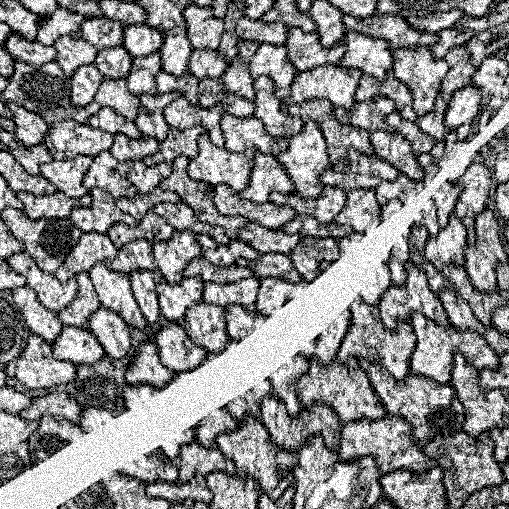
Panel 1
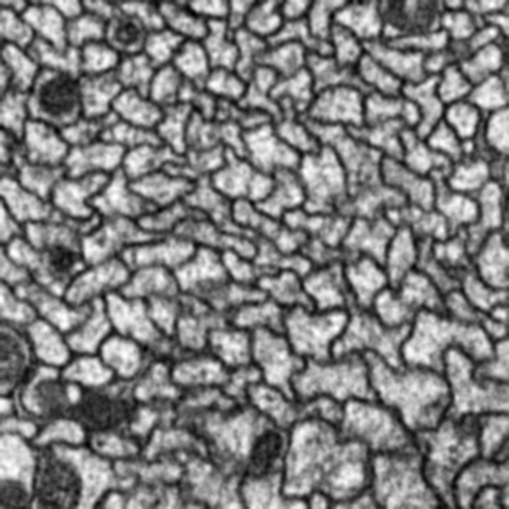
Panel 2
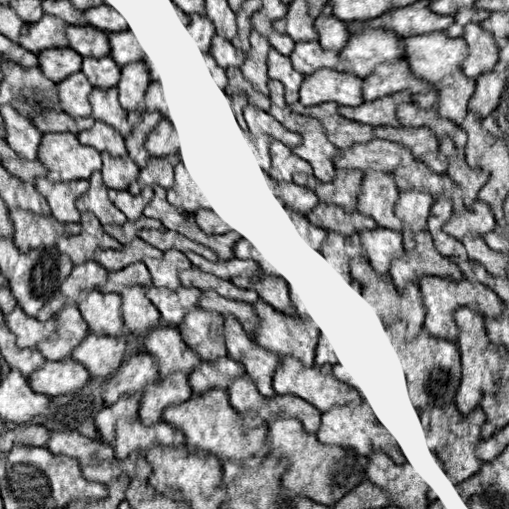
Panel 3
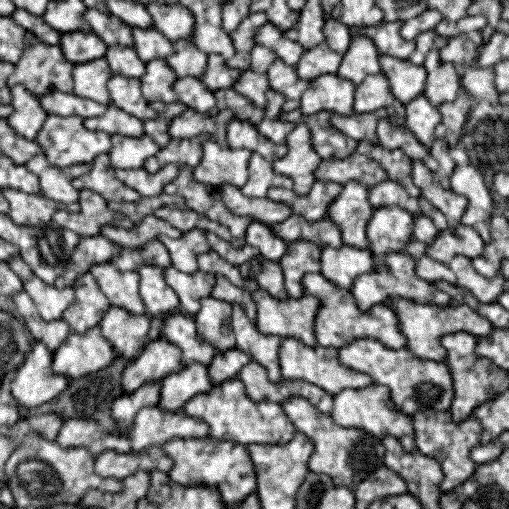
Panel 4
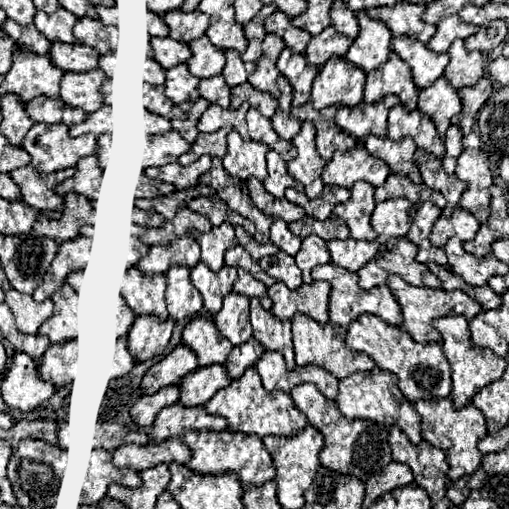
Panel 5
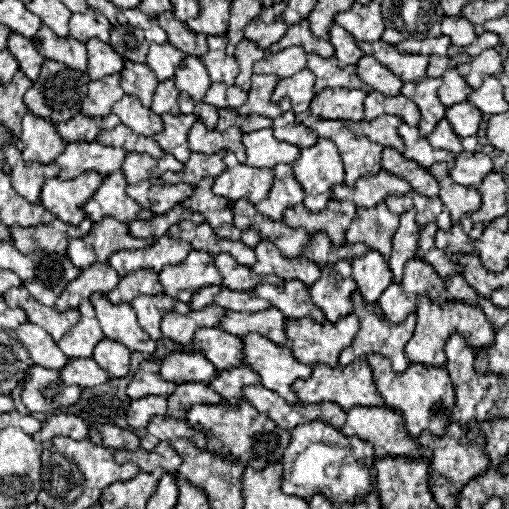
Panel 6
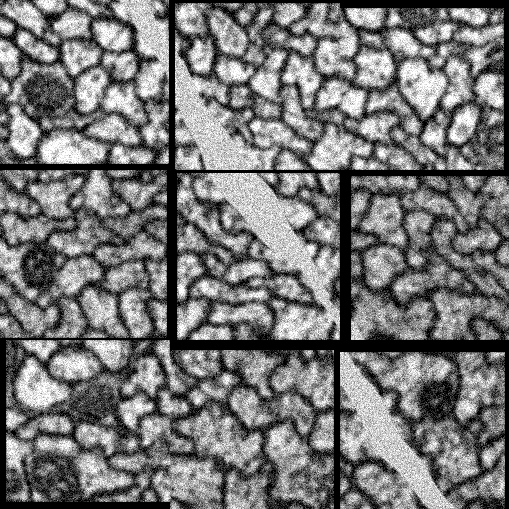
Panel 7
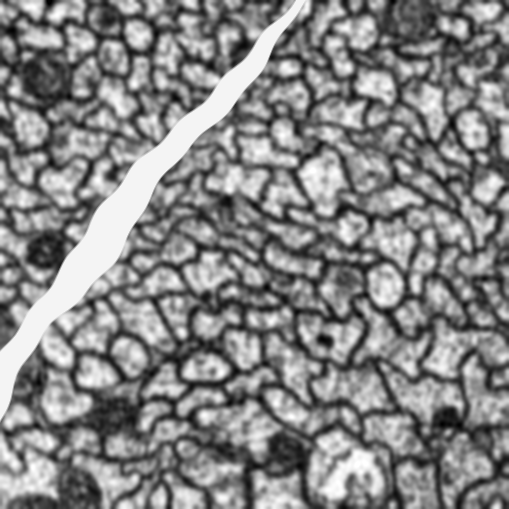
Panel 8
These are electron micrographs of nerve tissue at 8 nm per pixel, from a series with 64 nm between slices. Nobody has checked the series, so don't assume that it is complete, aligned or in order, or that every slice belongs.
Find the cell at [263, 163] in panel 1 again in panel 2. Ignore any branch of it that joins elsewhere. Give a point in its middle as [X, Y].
[291, 194]

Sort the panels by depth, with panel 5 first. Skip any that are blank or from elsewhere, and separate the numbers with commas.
5, 4, 3, 7, 1, 8, 6, 2

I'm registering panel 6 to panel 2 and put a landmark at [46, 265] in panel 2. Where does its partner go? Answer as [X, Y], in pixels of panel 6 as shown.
[37, 273]

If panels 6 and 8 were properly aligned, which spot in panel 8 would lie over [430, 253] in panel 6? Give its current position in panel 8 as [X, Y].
[454, 278]

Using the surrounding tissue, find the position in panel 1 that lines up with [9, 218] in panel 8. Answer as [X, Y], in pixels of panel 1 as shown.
[21, 205]

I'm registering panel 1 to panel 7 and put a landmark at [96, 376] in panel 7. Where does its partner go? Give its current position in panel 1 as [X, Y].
[98, 356]

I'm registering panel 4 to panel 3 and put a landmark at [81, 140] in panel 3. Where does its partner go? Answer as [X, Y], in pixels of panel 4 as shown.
[89, 125]

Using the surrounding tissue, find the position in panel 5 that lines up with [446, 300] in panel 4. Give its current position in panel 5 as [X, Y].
[440, 285]

